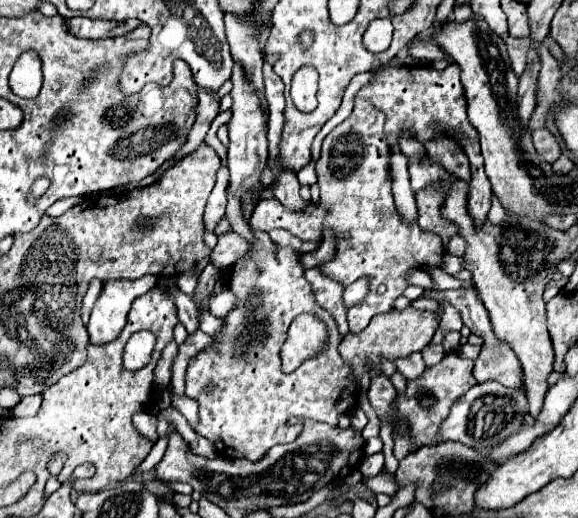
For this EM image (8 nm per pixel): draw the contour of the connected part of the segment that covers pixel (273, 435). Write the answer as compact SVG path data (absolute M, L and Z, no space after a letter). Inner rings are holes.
M252 229L252 233L254 233L252 251L232 265L228 277L228 289L236 295L236 307L222 319L224 327L220 333L214 335L214 343L200 351L198 355L194 355L194 359L190 359L186 369L186 397L198 401L200 419L192 429L198 435L212 441L218 455L258 461L270 447L278 443L292 443L300 435L302 423L286 427L286 421L290 417L322 421L336 427L340 415L350 413L357 407L359 391L352 381L352 369L342 361L340 355L318 355L312 361L308 361L312 365L304 365L304 371L294 371L290 375L282 373L280 349L288 337L288 327L296 315L314 313L322 317L322 321L328 325L330 347L338 347L342 335L338 333L334 317L316 303L312 287L304 279L300 251L276 245L264 231ZM256 291L260 293L260 299L252 301L252 293Z

